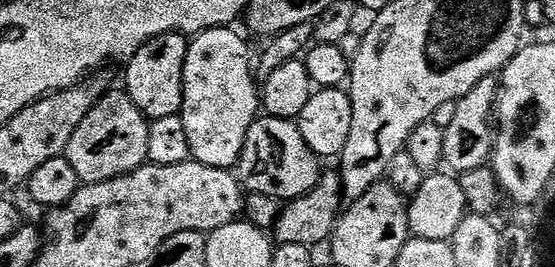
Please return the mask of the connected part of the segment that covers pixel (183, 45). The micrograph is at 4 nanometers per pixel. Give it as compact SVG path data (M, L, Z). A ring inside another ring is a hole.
M159 34L151 38L132 58L127 59L128 71L124 74L126 93L132 102L144 113L145 118L151 120L162 116L174 116L179 114L182 108L182 96L184 95L184 65L186 64L186 52L189 39L182 34Z

